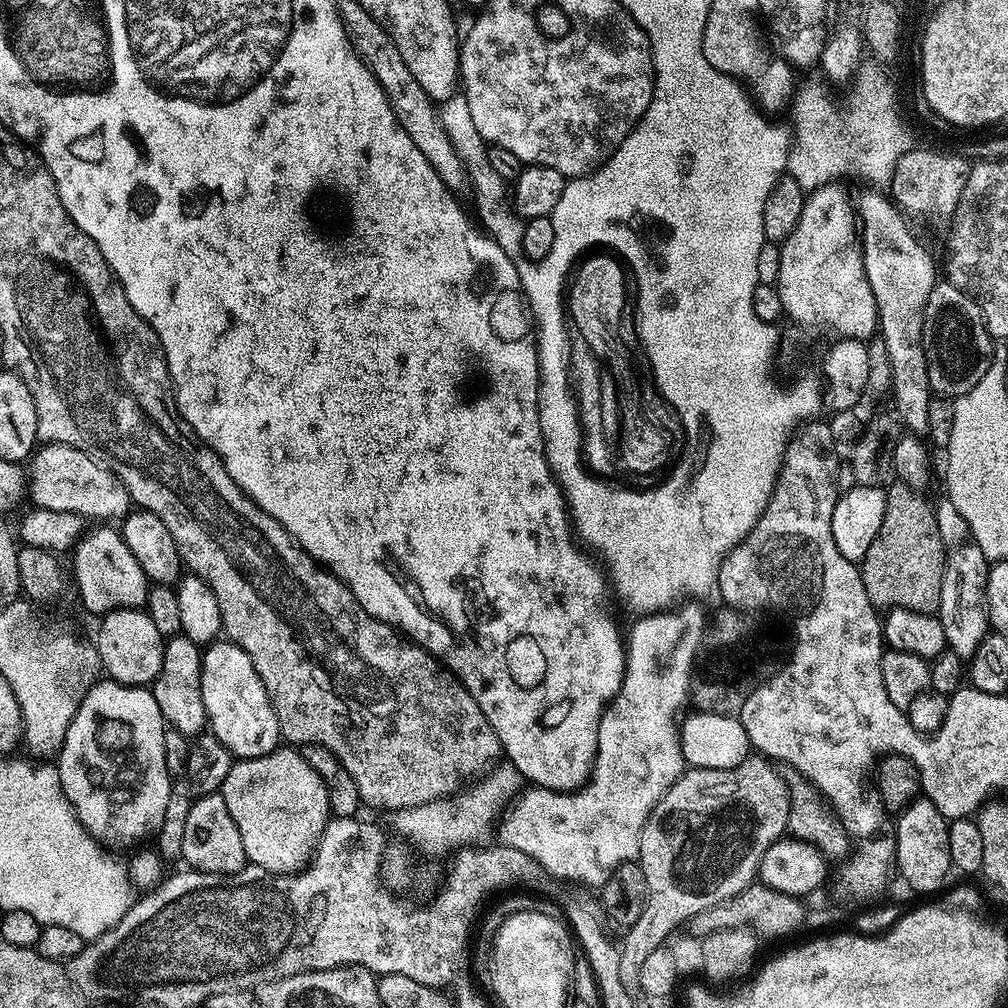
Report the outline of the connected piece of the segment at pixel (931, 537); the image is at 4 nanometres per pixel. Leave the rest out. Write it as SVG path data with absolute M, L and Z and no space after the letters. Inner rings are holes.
M893 479L887 485L884 497L886 498L886 514L882 518L882 530L878 530L878 538L866 550L864 559L859 561L858 567L862 586L870 598L870 602L877 610L889 608L905 608L933 614L940 611L942 598L942 574L944 573L944 543L938 538L938 522L933 501L924 497L923 491L914 489L901 480Z

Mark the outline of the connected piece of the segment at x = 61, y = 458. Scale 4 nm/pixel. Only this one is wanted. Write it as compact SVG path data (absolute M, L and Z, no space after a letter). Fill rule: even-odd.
M44 444L35 449L26 464L26 492L32 495L35 507L96 520L92 522L119 522L133 507L126 486L105 464L65 444Z

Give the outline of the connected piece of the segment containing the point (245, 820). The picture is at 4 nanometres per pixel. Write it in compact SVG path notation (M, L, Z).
M277 746L265 756L237 759L219 794L242 834L248 864L257 864L275 876L291 876L308 867L330 819L328 791L295 747Z

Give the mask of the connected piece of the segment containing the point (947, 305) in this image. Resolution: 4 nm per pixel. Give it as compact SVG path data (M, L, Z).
M938 282L926 298L922 322L922 346L930 386L940 398L955 398L974 390L992 361L994 341L986 330L980 307L962 290L947 282Z

